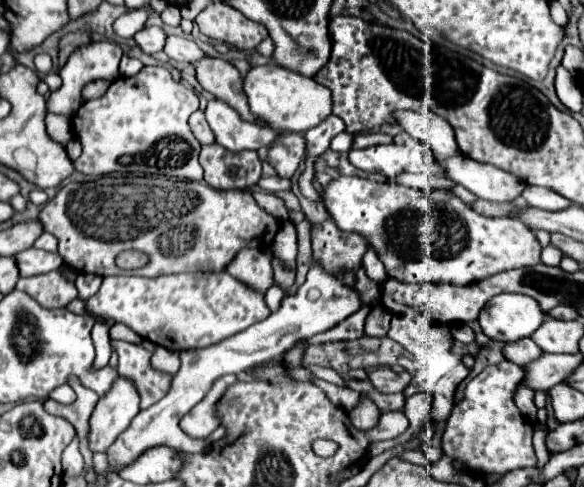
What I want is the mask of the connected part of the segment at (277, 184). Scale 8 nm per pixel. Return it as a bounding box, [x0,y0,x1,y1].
[258,176,290,192]

